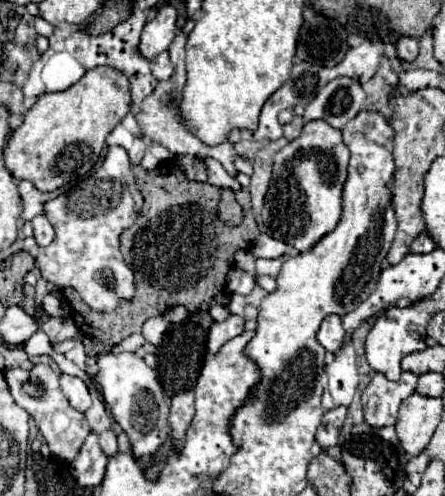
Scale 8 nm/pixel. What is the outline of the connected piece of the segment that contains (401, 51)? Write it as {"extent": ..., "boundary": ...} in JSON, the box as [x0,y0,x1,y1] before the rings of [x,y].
{"extent":[396,36,418,62],"boundary":[[[402,36],[396,42],[396,50],[404,62],[412,62],[418,56],[418,40],[412,36]]]}

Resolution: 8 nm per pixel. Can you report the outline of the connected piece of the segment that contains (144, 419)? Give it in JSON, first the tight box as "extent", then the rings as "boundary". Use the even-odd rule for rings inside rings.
{"extent":[98,352,168,458],"boundary":[[[134,352],[122,354],[102,354],[98,356],[98,386],[102,390],[102,398],[106,408],[110,408],[114,420],[120,428],[128,434],[132,444],[132,454],[136,458],[154,454],[168,437],[168,404],[162,385],[158,382],[158,375],[138,358]]]}

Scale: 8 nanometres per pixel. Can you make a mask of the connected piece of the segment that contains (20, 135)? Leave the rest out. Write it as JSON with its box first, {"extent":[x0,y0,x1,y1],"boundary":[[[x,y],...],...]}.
{"extent":[6,66,128,192],"boundary":[[[96,66],[68,90],[48,92],[36,100],[22,124],[6,140],[6,168],[16,180],[30,180],[40,192],[52,192],[86,176],[96,164],[106,136],[126,116],[128,108],[128,78],[110,66]]]}

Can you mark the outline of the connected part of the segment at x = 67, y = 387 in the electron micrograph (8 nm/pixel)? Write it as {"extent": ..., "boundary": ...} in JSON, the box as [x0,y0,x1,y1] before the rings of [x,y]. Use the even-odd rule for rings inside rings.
{"extent":[60,374,92,412],"boundary":[[[62,374],[60,376],[60,388],[62,388],[64,396],[68,398],[70,406],[76,408],[78,412],[86,412],[92,406],[92,398],[90,398],[88,386],[84,384],[84,380],[80,380],[76,376]]]}

